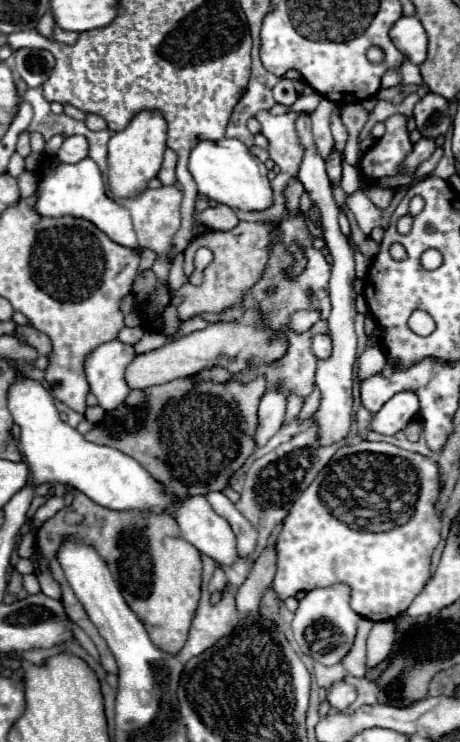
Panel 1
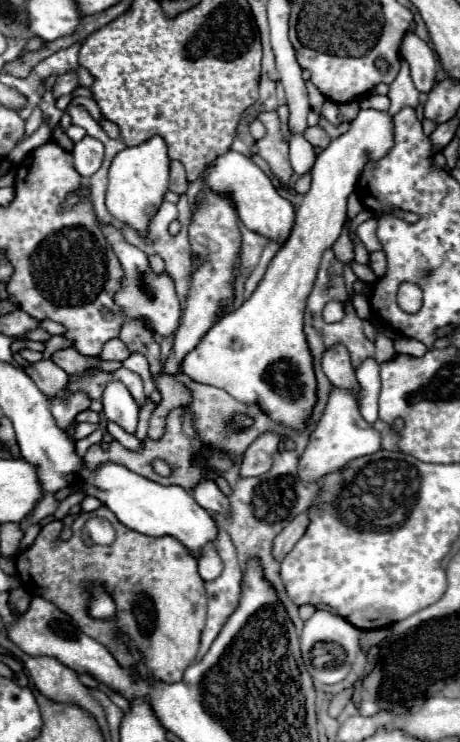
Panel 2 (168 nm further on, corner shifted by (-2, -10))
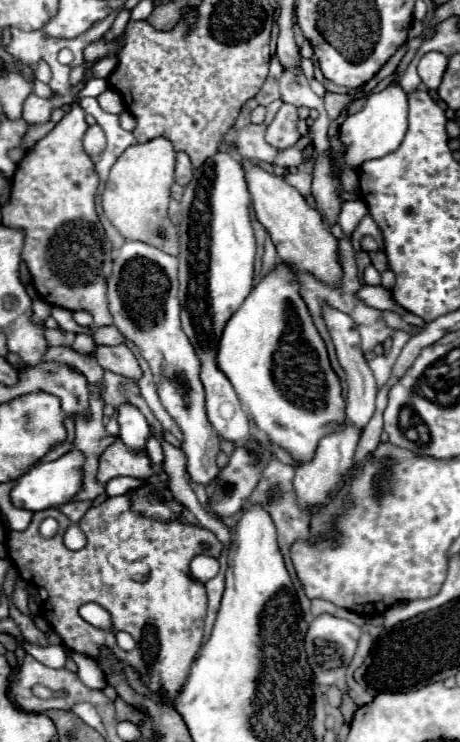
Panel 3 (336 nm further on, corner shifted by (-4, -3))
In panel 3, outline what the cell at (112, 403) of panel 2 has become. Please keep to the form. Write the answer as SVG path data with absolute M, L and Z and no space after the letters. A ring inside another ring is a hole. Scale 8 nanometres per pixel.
M129 402L121 404L117 408L117 422L121 428L119 438L125 442L125 446L131 450L143 450L145 440L151 436L151 432L141 410Z

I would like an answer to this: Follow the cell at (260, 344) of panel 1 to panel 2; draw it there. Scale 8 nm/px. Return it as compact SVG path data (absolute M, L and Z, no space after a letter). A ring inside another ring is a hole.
M361 109L359 115L351 121L351 127L341 137L333 139L329 147L325 147L311 169L313 181L311 189L303 195L303 201L297 209L295 225L285 241L285 245L277 251L273 261L269 263L265 277L261 279L259 287L253 291L253 295L235 311L223 315L201 339L201 343L183 359L183 371L205 385L213 385L219 389L225 389L229 395L233 395L237 401L245 405L257 405L263 413L267 413L273 421L281 423L283 427L303 431L307 427L307 415L311 415L311 407L315 407L315 369L311 351L307 347L307 337L303 331L303 311L307 297L313 289L319 261L325 249L329 249L337 237L341 235L343 223L347 219L347 199L355 189L355 183L365 167L367 161L377 161L387 151L391 151L393 143L393 117L387 111L377 109Z

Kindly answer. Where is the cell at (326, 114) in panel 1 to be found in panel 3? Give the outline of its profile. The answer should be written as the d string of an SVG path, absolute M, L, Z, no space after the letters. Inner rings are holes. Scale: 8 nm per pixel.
M283 104L283 106L279 108L273 124L267 128L265 140L267 140L271 146L279 148L279 150L289 148L289 146L293 146L293 144L301 138L297 124L299 124L297 106L293 106L293 104Z

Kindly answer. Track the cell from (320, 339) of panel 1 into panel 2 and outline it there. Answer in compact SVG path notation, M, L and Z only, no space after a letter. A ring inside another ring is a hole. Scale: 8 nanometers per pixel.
M337 343L333 347L329 347L323 355L323 371L329 377L329 381L345 391L351 391L355 397L359 395L361 387L359 381L355 377L355 367L351 365L351 353L345 345Z

